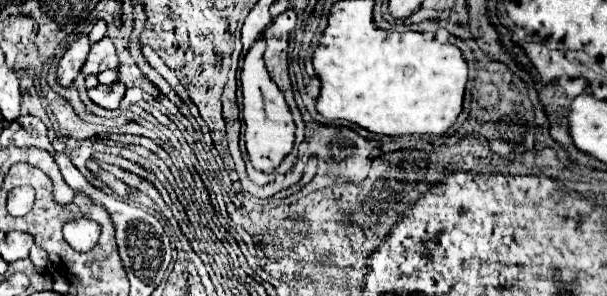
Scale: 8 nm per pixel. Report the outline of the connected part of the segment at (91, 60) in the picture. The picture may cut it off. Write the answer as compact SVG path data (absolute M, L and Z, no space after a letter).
M103 38L99 40L97 44L93 44L89 56L87 56L87 62L85 62L85 68L81 70L85 76L89 74L99 74L103 70L109 70L109 68L117 68L119 66L119 58L117 58L117 50L115 50L115 44L111 38Z

